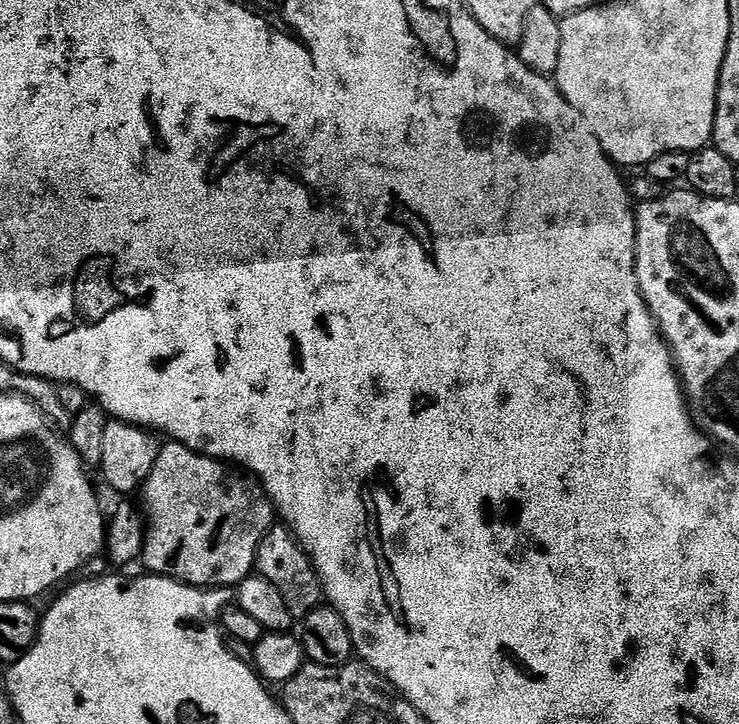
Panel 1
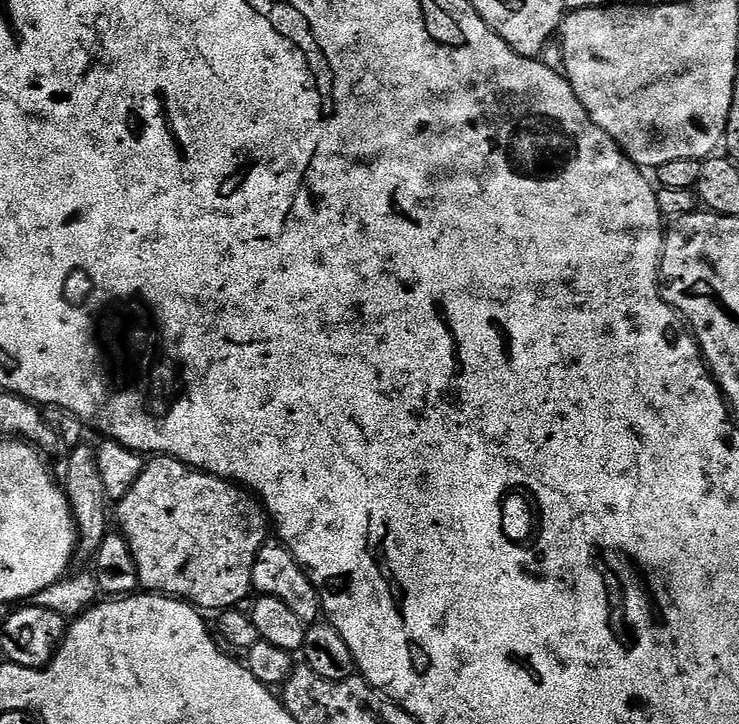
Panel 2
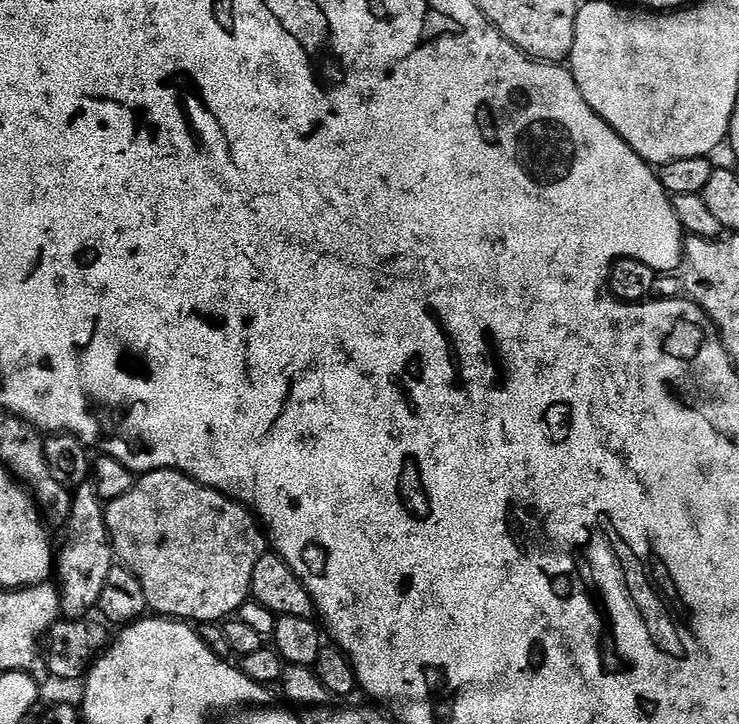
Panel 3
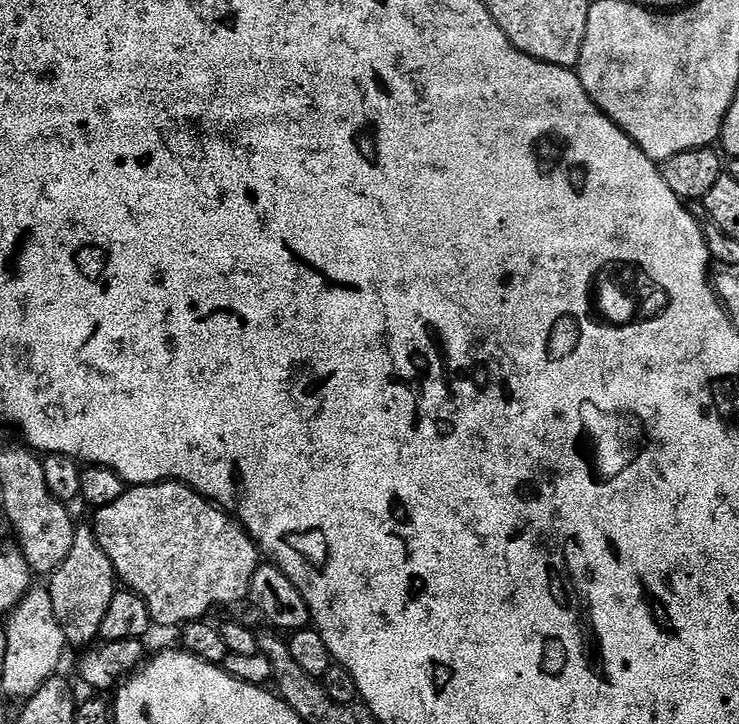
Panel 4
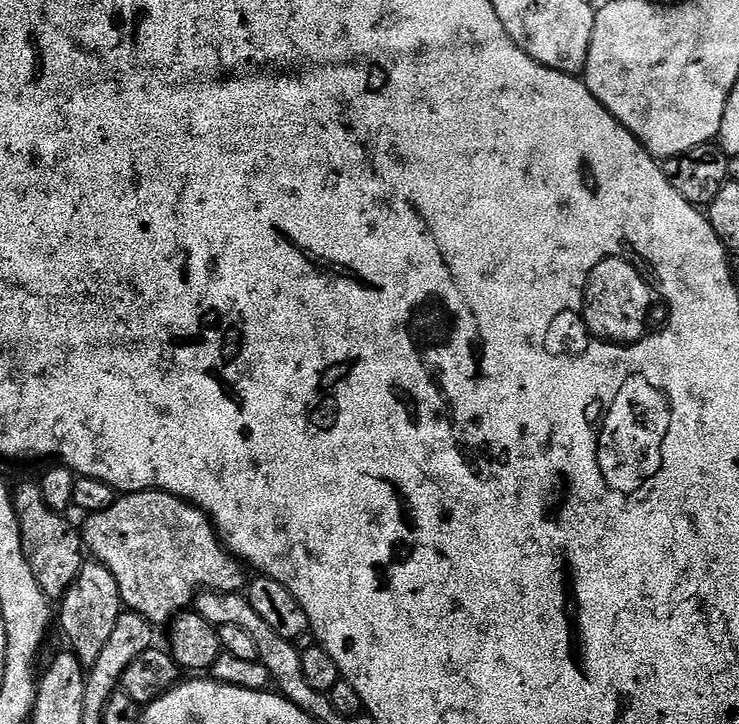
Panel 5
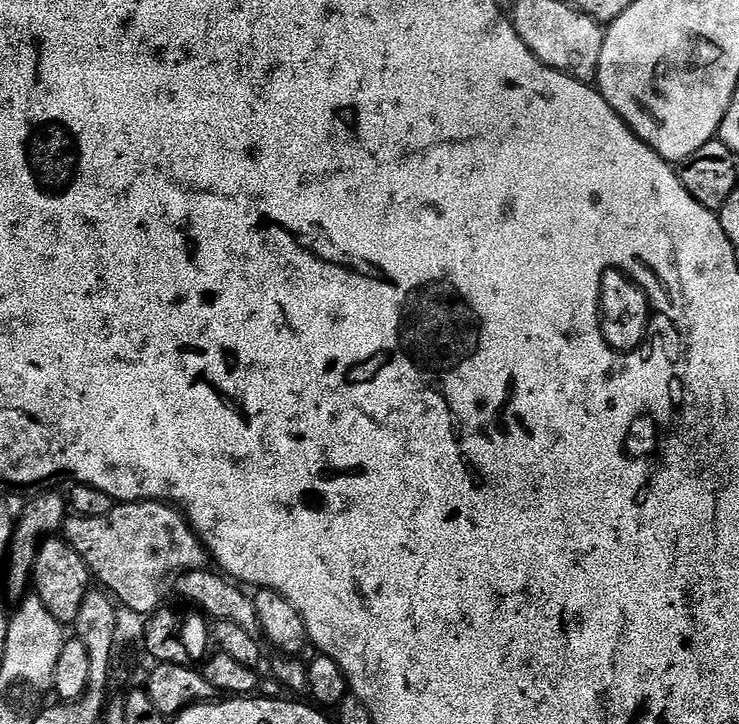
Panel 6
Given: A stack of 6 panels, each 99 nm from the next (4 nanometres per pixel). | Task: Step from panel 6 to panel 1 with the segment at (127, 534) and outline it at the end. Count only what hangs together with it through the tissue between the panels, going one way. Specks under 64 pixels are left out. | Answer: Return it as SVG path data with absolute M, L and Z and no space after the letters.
M164 442L161 443L160 446L158 462L154 462L154 470L150 470L150 474L144 483L142 489L142 497L143 496L144 500L142 499L142 507L148 521L148 529L146 530L146 536L144 538L142 564L145 564L147 567L145 569L149 573L170 577L172 580L182 581L184 584L194 585L197 588L218 588L221 590L236 587L237 584L240 584L246 577L253 573L258 546L262 542L264 535L269 532L274 523L274 505L272 501L269 500L268 495L264 493L264 489L260 487L255 479L249 478L243 471L229 466L223 460L215 460L209 456L204 456L201 452L195 452L194 450L190 450L186 446L182 446L175 442Z

